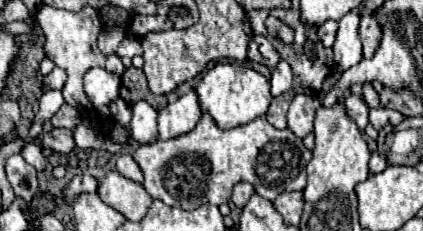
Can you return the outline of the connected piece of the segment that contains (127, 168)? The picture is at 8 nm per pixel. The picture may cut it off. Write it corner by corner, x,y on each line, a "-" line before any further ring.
120,155
118,161
116,161
116,167
118,167
118,173
124,175
126,179
130,179
130,181
136,181
136,183
144,181
138,163
130,155

